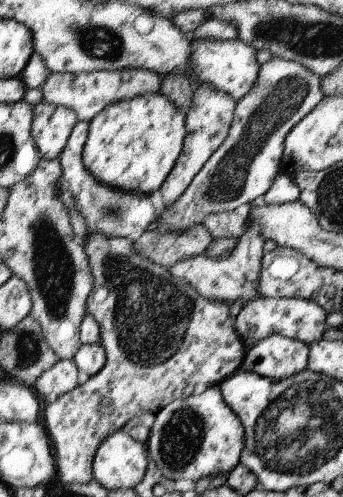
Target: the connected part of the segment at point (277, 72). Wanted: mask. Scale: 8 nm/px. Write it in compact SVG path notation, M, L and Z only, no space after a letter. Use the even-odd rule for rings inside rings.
M276 56L260 64L259 76L251 91L236 102L235 106L240 104L240 116L236 116L232 140L212 156L212 164L204 168L202 176L192 180L192 188L188 188L178 202L162 210L152 225L154 229L161 233L180 232L194 224L202 225L204 218L214 212L233 212L240 205L253 205L264 196L280 174L287 136L324 98L321 80L303 66Z

